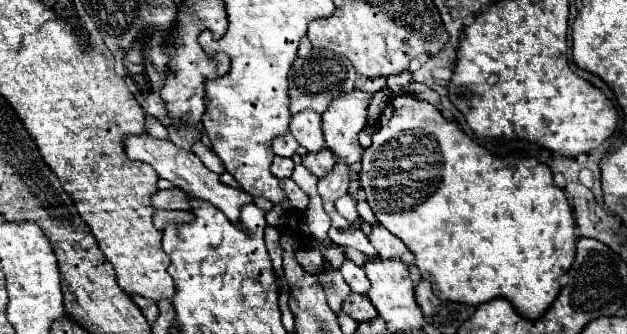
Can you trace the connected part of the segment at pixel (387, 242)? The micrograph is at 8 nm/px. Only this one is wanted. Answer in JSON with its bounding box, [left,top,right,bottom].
[368,225,420,281]

